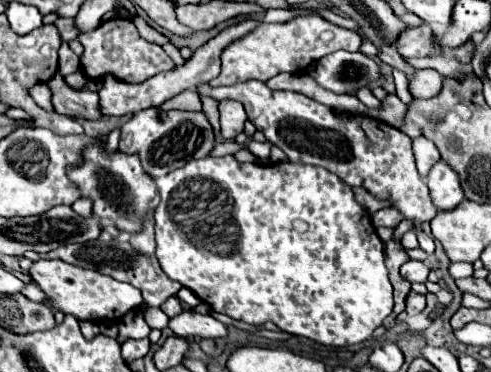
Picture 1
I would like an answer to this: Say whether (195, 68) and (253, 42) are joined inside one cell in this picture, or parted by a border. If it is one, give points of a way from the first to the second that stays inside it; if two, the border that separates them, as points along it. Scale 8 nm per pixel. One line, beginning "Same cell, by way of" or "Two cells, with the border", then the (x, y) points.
Two cells, with the border (208, 84), (220, 74), (221, 52), (233, 40), (242, 38), (262, 23)

